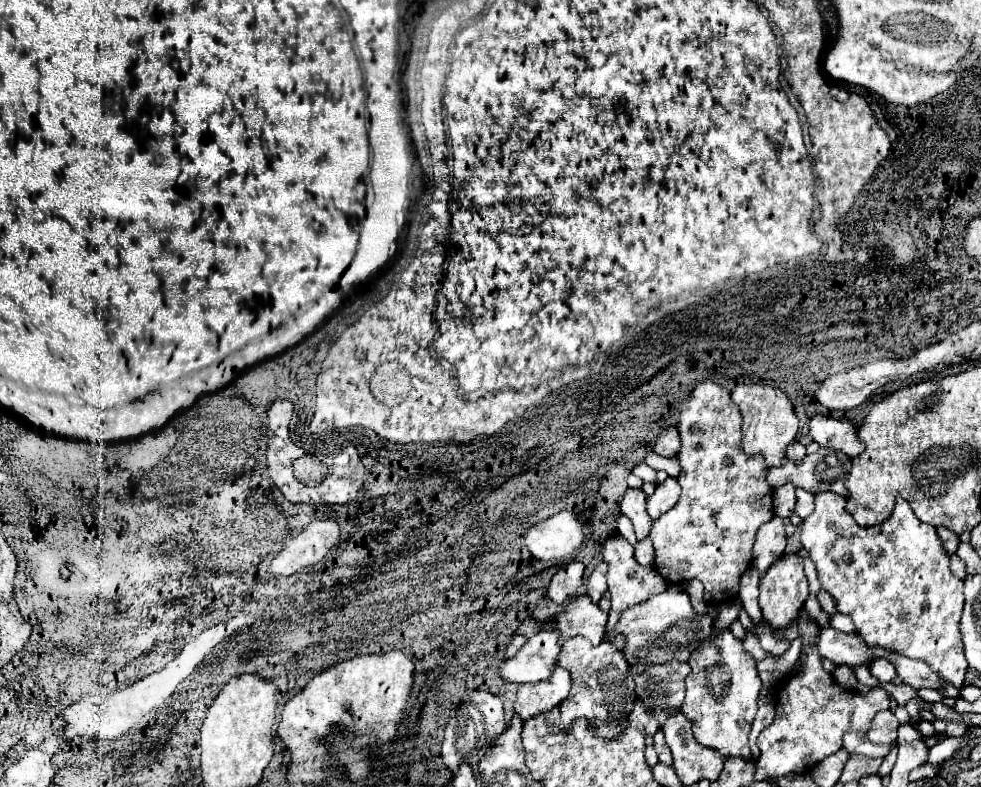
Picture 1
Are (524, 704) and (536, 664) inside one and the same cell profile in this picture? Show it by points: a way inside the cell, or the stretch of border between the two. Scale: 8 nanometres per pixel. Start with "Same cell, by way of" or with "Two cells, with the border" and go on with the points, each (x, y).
Two cells, with the border (518, 685), (533, 685), (548, 680), (548, 677), (551, 675), (551, 670), (553, 670), (553, 668), (556, 665)

